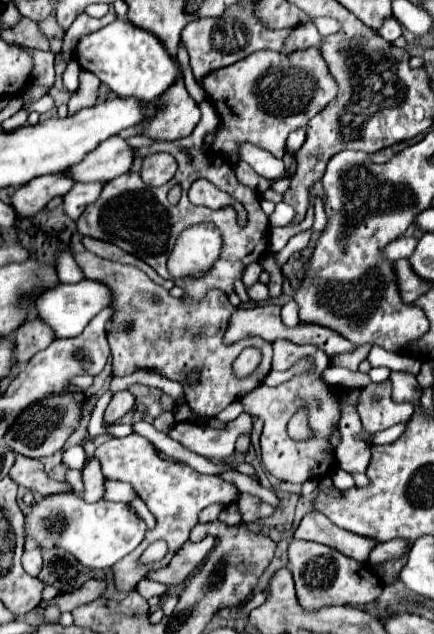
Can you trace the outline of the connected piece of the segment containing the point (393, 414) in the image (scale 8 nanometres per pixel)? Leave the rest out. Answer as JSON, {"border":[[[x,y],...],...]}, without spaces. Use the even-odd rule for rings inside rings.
{"border":[[[382,381],[382,383],[370,383],[360,389],[356,411],[362,419],[364,431],[374,435],[400,421],[410,419],[414,413],[414,403],[410,401],[396,403],[392,399],[390,381]]]}

